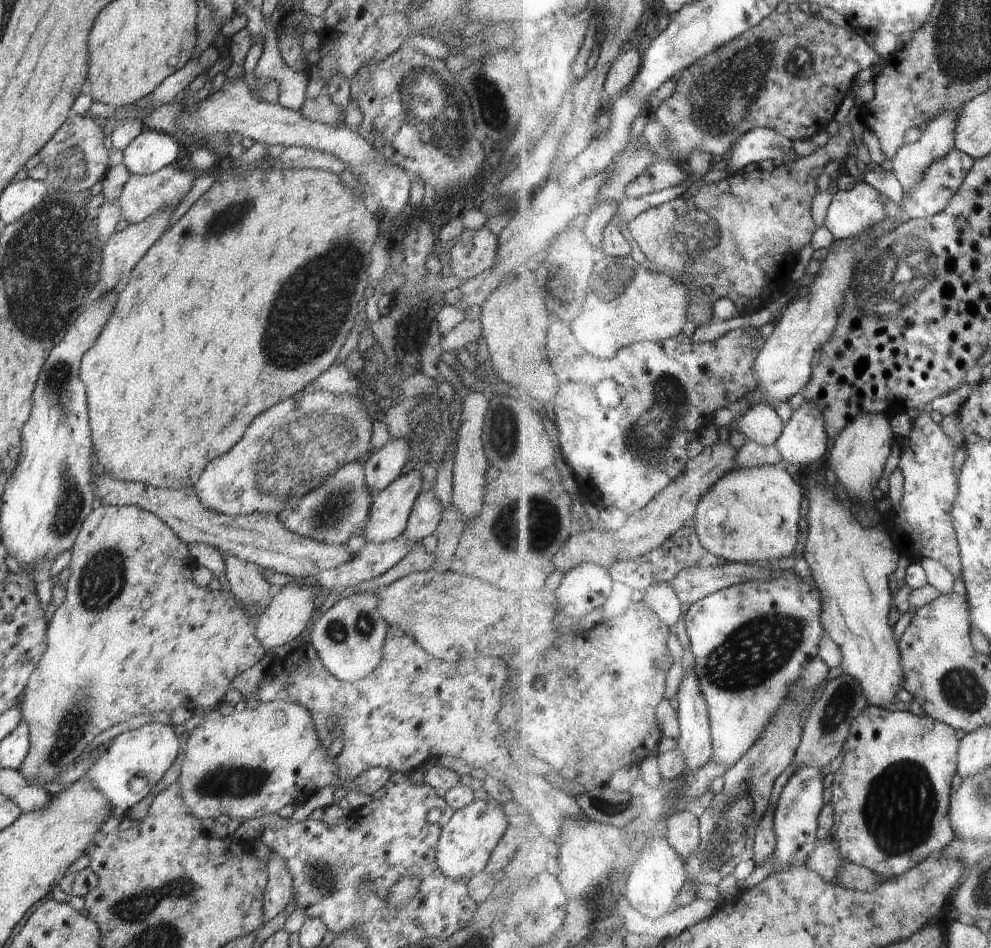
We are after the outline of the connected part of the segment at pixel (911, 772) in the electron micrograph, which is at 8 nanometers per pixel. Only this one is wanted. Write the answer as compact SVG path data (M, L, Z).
M875 704L868 706L866 710L852 725L852 734L848 738L845 760L843 765L836 772L836 778L833 782L834 792L832 802L836 806L836 826L834 830L834 837L840 840L840 846L846 854L846 858L852 863L860 864L874 870L876 874L880 874L884 880L895 879L908 874L910 870L918 868L922 861L928 860L934 854L941 854L949 845L957 839L955 826L952 826L951 810L952 810L952 784L954 778L959 773L960 764L960 745L963 740L959 739L956 728L950 726L948 723L940 722L934 717L918 716L906 710L889 710L884 707L877 707Z

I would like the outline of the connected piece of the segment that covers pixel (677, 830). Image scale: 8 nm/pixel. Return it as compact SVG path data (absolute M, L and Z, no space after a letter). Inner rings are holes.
M688 810L678 811L670 818L669 828L665 834L684 859L690 858L702 844L701 817Z

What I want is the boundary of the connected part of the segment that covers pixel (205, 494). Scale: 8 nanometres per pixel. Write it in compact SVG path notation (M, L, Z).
M313 392L300 398L290 397L259 414L246 429L240 442L226 454L208 462L193 486L208 510L228 516L274 512L296 507L304 494L314 490L332 471L348 462L363 460L372 446L373 420L363 407L361 393L357 396L332 396L330 392Z

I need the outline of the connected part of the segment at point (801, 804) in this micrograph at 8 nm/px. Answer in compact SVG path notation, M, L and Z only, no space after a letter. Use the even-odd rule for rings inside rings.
M820 764L804 766L789 779L779 800L776 811L776 834L778 834L778 848L776 852L763 863L769 874L806 865L808 858L816 852L820 844L819 820L826 804L824 803L824 778Z

